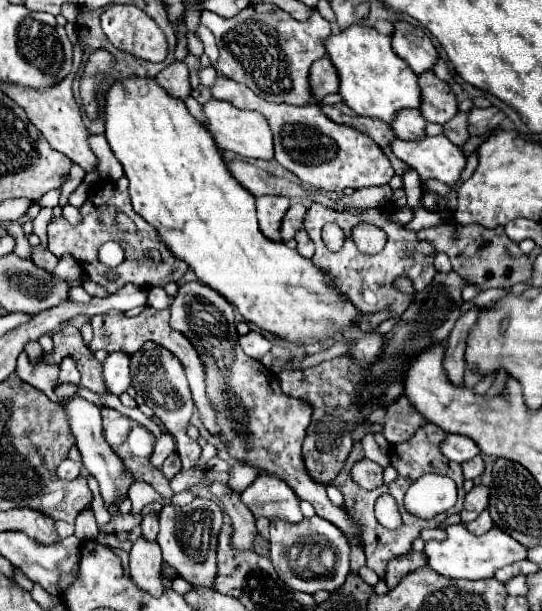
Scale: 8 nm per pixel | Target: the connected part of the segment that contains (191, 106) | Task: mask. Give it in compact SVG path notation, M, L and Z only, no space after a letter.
M188 96L184 103L187 106L188 111L190 114L192 114L193 117L195 117L199 122L205 124L207 122L207 118L201 108L201 105L196 101L195 98L192 96Z

